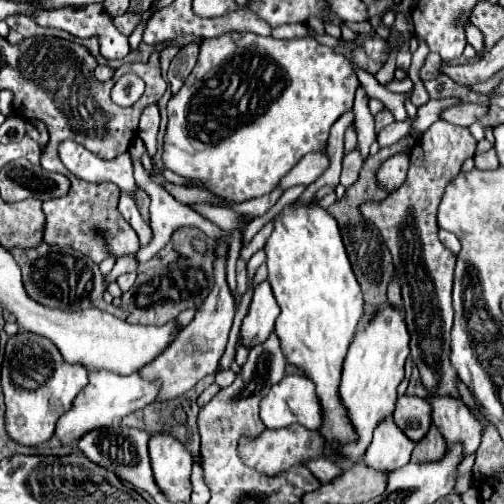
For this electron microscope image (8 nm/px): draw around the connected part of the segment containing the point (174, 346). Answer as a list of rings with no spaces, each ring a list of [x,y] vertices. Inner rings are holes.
[[[217,242],[217,262],[215,262],[215,288],[211,294],[197,306],[193,320],[179,332],[179,336],[157,356],[153,362],[149,362],[145,368],[141,368],[141,376],[155,380],[159,378],[163,382],[161,392],[157,400],[171,400],[181,396],[183,392],[191,390],[201,378],[207,374],[213,374],[219,366],[219,358],[223,356],[228,341],[233,314],[235,314],[235,302],[229,292],[229,286],[225,282],[225,242]]]

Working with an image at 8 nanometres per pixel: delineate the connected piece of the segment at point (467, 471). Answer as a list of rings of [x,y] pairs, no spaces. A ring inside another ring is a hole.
[[[471,454],[464,458],[463,462],[458,468],[457,481],[455,491],[461,495],[466,492],[472,483],[472,469],[475,462],[476,454]]]

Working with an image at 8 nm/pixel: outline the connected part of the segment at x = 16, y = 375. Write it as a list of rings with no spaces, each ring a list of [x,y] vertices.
[[[19,330],[5,344],[1,370],[1,388],[7,406],[7,434],[23,446],[47,442],[55,434],[57,420],[71,408],[73,398],[85,388],[87,382],[85,366],[65,362],[57,346],[51,340],[45,340],[45,336]]]

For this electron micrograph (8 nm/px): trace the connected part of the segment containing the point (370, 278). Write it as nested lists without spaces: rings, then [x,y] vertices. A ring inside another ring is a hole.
[[[407,136],[401,138],[399,142],[395,142],[393,146],[387,146],[387,148],[381,148],[375,156],[369,156],[359,172],[359,180],[349,186],[345,190],[345,196],[341,200],[337,200],[335,204],[331,204],[327,208],[327,212],[337,220],[339,228],[341,228],[341,236],[343,236],[343,244],[345,244],[345,250],[347,250],[347,256],[351,260],[351,268],[357,276],[357,282],[363,290],[363,300],[365,304],[373,304],[373,306],[383,306],[387,302],[387,284],[391,282],[391,276],[393,276],[393,262],[391,262],[391,256],[389,256],[389,250],[385,248],[383,240],[381,240],[381,234],[377,232],[377,228],[373,230],[373,224],[369,224],[361,212],[359,212],[359,204],[363,202],[369,202],[369,200],[383,200],[387,196],[387,192],[379,190],[377,188],[377,182],[375,182],[375,170],[379,168],[379,164],[385,160],[385,156],[393,156],[397,152],[409,152],[413,148],[413,140],[409,140]]]

